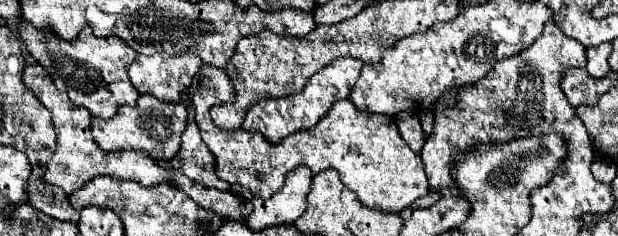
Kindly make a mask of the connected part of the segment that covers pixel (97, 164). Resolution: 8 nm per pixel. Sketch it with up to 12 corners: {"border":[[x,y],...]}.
{"border":[[40,63],[22,79],[52,113],[56,153],[44,179],[78,191],[110,175],[166,181],[144,151],[102,151],[90,111],[74,107]]}

